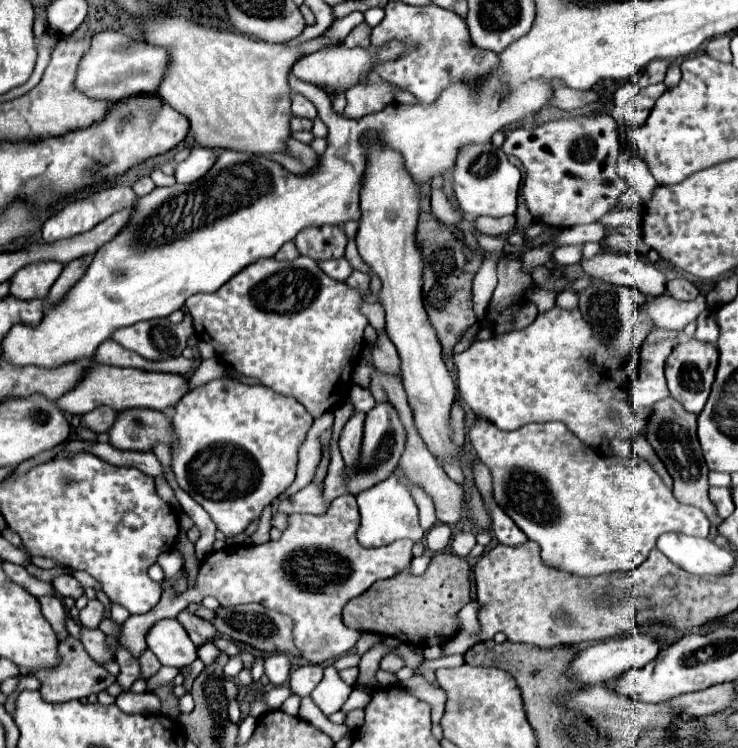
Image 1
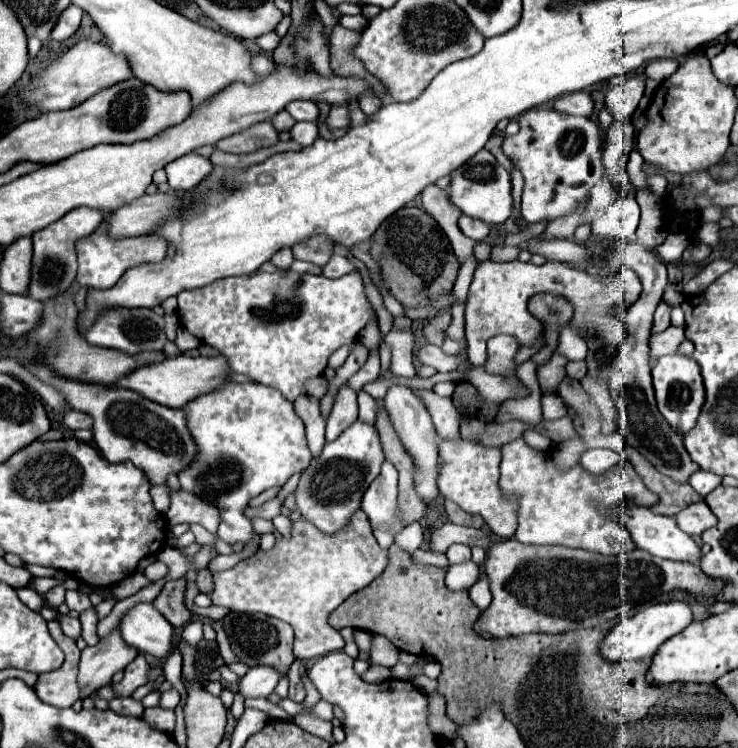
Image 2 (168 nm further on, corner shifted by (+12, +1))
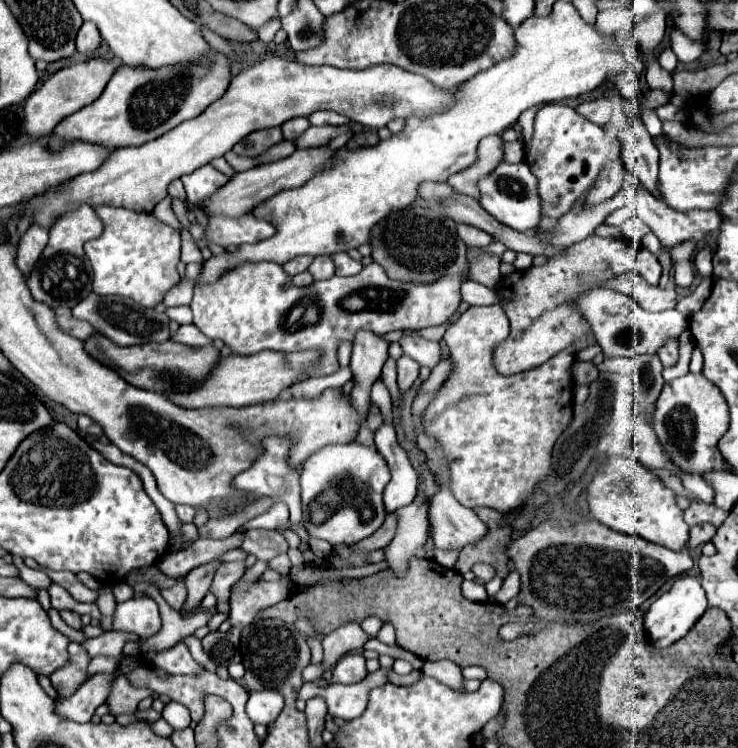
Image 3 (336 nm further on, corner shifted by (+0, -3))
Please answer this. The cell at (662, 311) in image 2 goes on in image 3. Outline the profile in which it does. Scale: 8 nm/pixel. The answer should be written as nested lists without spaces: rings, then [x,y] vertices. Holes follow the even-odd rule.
[[[670,341],[660,349],[660,361],[664,367],[674,367],[678,361],[678,341]]]

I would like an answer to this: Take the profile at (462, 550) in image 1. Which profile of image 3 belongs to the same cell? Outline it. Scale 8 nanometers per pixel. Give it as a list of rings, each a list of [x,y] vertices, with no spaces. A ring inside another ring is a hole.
[[[478,563],[478,565],[474,565],[472,571],[476,573],[478,581],[482,581],[482,583],[488,583],[488,581],[494,579],[494,575],[496,575],[494,567],[492,567],[492,565],[486,565],[486,563]]]

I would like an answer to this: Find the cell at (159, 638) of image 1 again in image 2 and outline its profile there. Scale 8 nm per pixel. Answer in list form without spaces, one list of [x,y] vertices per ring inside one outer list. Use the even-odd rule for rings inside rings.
[[[150,603],[130,609],[120,621],[122,637],[128,645],[156,659],[164,659],[172,649],[172,625]]]

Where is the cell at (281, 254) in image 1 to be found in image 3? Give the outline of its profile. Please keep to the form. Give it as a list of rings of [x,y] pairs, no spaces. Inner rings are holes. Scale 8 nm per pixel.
[[[300,255],[300,257],[294,257],[294,259],[290,259],[288,263],[284,263],[282,267],[284,267],[284,271],[288,273],[288,275],[296,275],[296,273],[302,273],[302,271],[306,271],[308,269],[308,265],[314,261],[314,257],[312,255]]]

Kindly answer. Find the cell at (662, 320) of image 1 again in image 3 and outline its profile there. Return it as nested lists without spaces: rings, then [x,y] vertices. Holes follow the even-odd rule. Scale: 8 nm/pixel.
[[[590,235],[588,239],[568,247],[564,253],[550,257],[542,267],[516,271],[510,277],[504,277],[498,293],[512,329],[508,339],[494,351],[496,369],[502,375],[530,371],[570,347],[580,339],[580,335],[592,333],[588,321],[574,309],[572,301],[576,295],[600,285],[604,279],[634,269],[640,271],[648,283],[658,283],[662,271],[658,259],[640,241],[632,241],[624,235],[618,239]]]

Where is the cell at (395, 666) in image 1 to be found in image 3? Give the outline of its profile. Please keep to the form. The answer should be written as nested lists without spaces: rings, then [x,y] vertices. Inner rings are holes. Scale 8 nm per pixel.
[[[384,623],[382,629],[378,631],[378,637],[376,637],[376,639],[380,639],[380,641],[386,643],[386,645],[396,645],[396,637],[394,637],[394,627],[392,627],[392,623]]]

